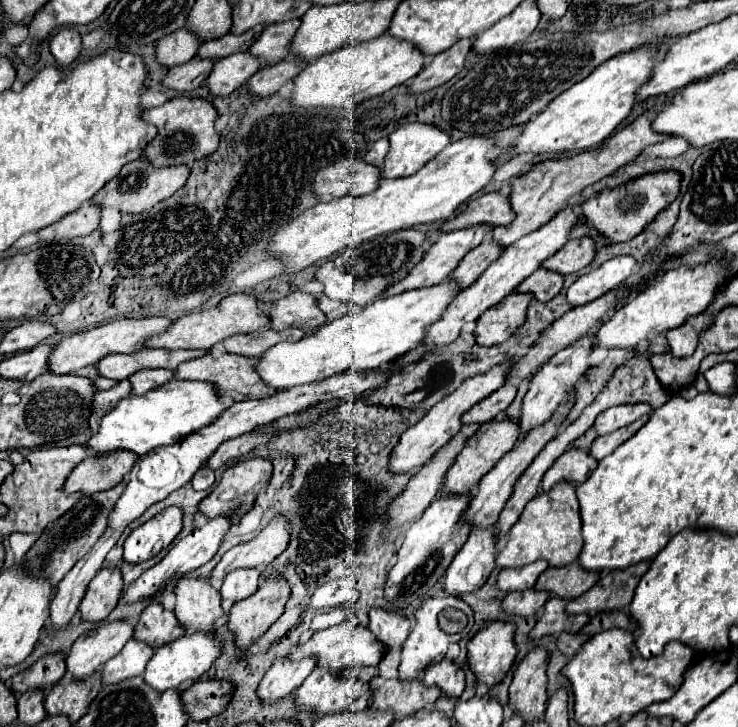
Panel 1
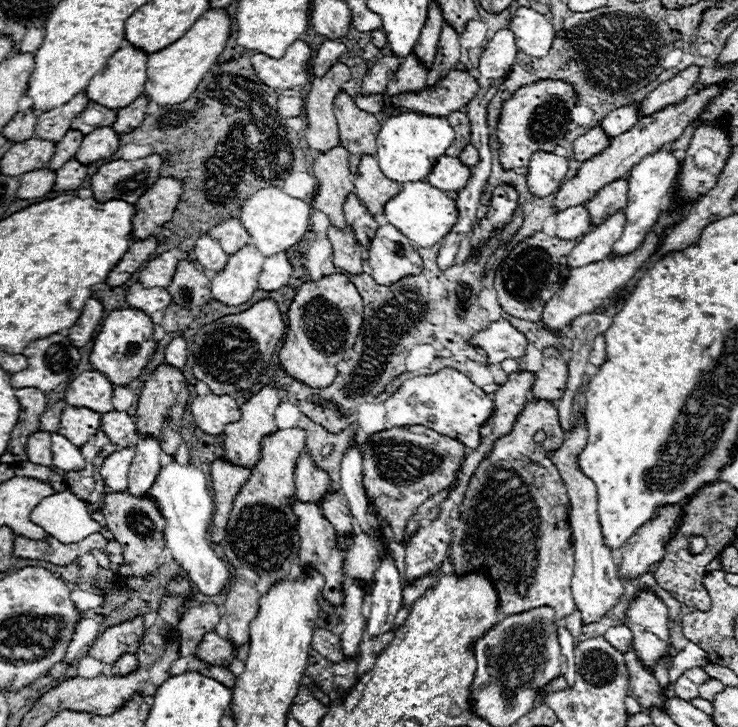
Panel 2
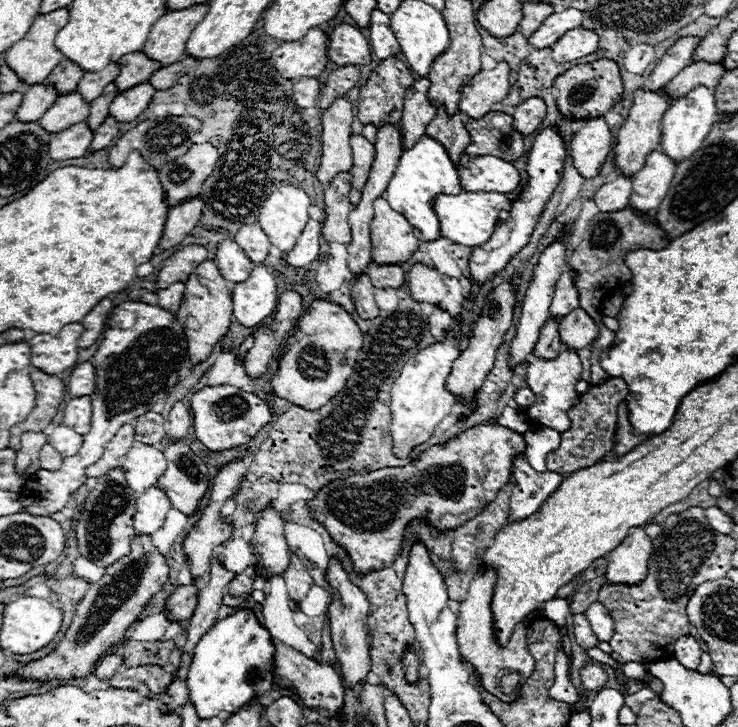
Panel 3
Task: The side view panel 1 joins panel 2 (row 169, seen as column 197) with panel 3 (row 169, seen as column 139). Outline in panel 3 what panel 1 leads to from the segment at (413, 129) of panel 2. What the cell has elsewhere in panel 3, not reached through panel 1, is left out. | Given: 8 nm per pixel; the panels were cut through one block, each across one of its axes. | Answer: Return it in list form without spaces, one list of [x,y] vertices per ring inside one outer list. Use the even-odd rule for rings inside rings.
[[[424,136],[410,150],[402,152],[398,168],[396,168],[392,180],[388,182],[388,188],[384,194],[386,194],[386,200],[392,206],[392,210],[404,214],[404,218],[408,218],[408,222],[422,232],[424,242],[432,242],[432,240],[442,238],[440,236],[440,222],[434,212],[436,196],[460,194],[460,192],[464,192],[464,188],[460,186],[456,168],[452,164],[452,160],[448,158],[446,150],[434,138]]]

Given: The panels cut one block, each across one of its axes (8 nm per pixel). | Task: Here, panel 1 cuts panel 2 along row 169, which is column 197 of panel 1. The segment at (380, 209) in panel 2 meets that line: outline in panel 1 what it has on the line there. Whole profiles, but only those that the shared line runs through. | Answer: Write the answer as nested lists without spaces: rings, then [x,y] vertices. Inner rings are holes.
[[[206,354],[202,358],[196,358],[196,360],[190,360],[190,362],[182,362],[176,370],[176,376],[182,378],[182,380],[208,380],[212,382],[218,392],[222,392],[222,396],[230,396],[234,402],[240,402],[240,400],[254,400],[254,398],[266,398],[266,396],[272,396],[276,390],[270,388],[262,378],[260,374],[256,372],[256,366],[258,366],[260,358],[248,358],[248,356],[238,356],[238,354],[220,354],[220,356],[212,356],[212,354]]]

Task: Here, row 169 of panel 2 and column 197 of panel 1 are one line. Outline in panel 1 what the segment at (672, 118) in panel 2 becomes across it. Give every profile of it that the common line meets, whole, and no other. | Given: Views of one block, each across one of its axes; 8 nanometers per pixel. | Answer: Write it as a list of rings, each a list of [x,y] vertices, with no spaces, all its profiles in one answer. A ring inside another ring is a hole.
[[[182,578],[176,584],[176,618],[186,632],[216,632],[214,622],[224,616],[220,592],[204,578]]]

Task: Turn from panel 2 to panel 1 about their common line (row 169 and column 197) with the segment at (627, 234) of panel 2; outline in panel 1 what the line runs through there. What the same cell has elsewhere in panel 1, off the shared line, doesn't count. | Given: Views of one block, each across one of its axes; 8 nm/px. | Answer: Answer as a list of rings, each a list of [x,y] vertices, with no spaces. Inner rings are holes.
[[[192,632],[192,634],[186,634],[170,644],[164,644],[162,648],[158,648],[154,652],[154,656],[150,658],[142,678],[148,686],[152,686],[156,692],[166,692],[166,690],[172,690],[172,688],[180,688],[182,682],[186,680],[192,680],[196,682],[204,672],[210,670],[210,666],[214,664],[216,656],[220,652],[220,642],[216,636],[212,634],[204,634],[204,632]]]

